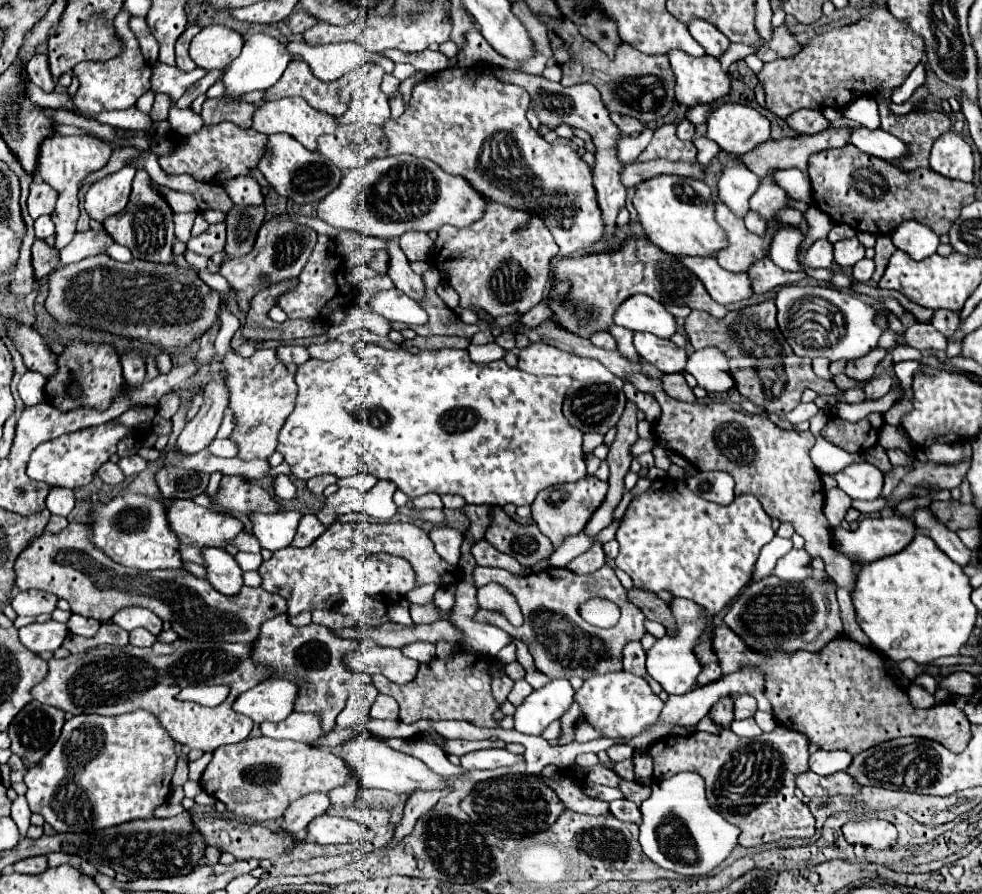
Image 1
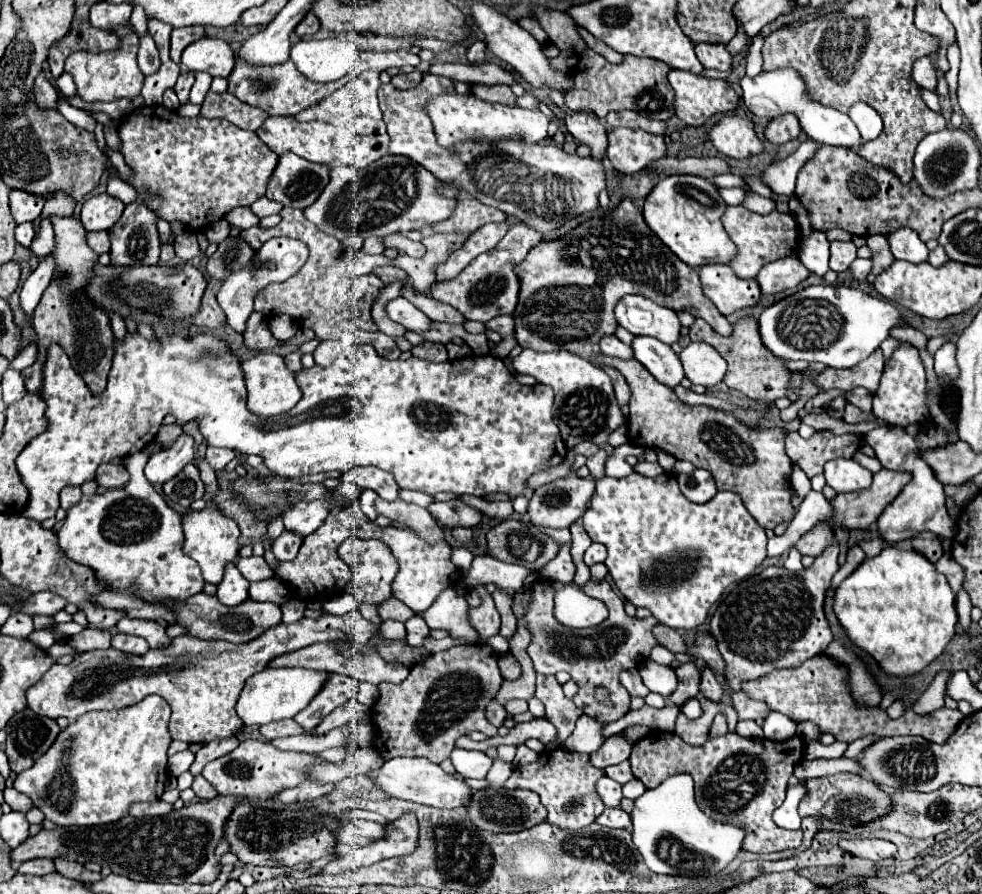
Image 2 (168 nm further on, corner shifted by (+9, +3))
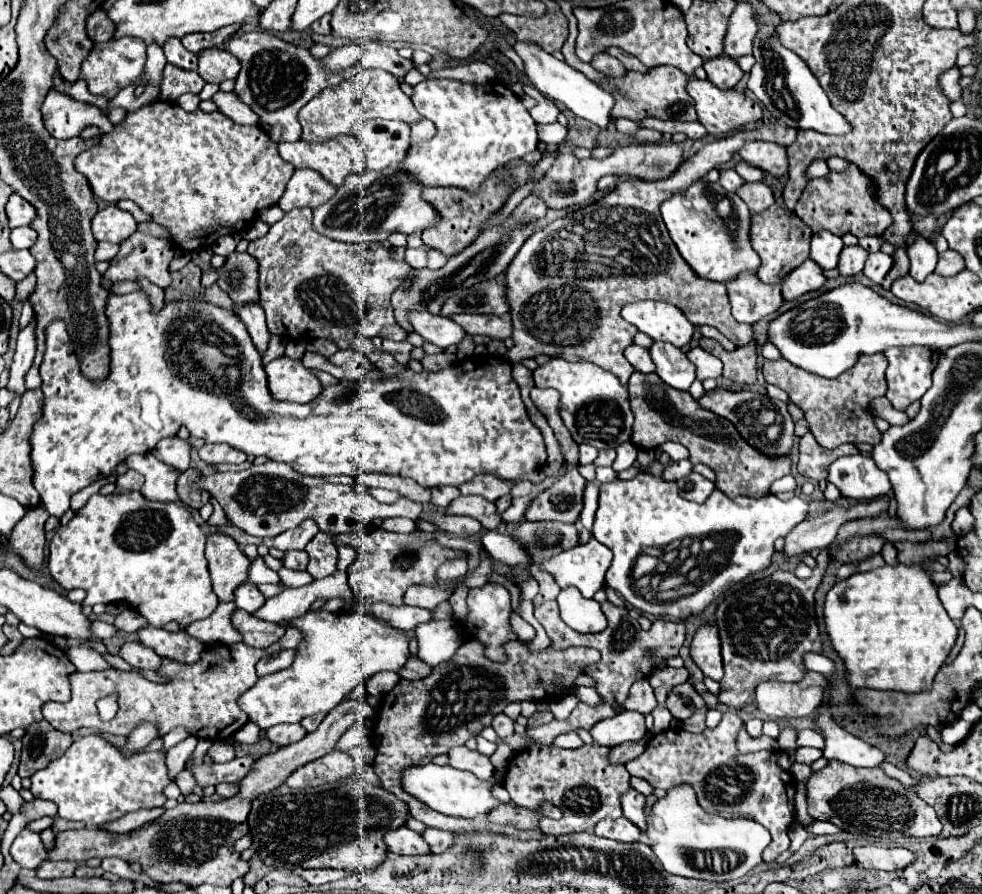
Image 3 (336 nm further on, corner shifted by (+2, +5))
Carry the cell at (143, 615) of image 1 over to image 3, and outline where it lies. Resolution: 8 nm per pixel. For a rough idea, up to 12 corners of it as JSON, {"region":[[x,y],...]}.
{"region":[[142,627],[140,641],[160,657],[196,661],[202,643],[186,631]]}

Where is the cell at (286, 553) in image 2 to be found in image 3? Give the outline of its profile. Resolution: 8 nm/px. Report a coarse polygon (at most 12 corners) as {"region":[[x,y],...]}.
{"region":[[284,551],[284,567],[304,571],[306,551]]}

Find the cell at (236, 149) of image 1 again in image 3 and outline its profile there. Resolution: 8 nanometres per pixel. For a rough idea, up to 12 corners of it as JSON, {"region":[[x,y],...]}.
{"region":[[168,101],[74,165],[186,251],[278,203],[294,173],[258,125]]}

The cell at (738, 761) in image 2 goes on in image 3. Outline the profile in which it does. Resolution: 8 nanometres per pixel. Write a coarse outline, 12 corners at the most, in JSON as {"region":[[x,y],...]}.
{"region":[[728,711],[700,735],[668,729],[628,761],[658,789],[690,783],[722,817],[790,849],[796,781],[778,751],[738,753]]}

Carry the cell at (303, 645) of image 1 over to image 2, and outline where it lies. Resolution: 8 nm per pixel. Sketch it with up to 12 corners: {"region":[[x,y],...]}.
{"region":[[331,673],[321,693],[295,715],[305,729],[357,695],[357,681]]}

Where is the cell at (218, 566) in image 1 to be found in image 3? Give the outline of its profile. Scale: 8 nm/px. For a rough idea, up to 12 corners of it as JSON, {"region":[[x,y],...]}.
{"region":[[250,581],[234,591],[238,609],[256,613],[264,595]]}

